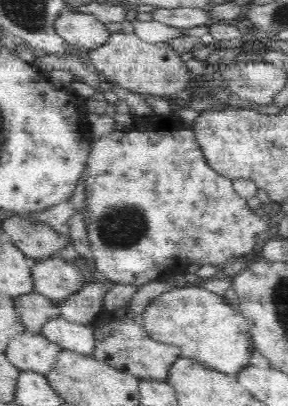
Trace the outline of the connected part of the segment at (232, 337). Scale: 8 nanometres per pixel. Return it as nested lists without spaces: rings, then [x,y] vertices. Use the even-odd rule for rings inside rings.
[[[182,285],[162,293],[151,300],[142,316],[144,329],[151,338],[179,346],[181,356],[226,374],[236,374],[245,367],[249,353],[255,351],[248,335],[248,323],[234,304],[201,286]]]

